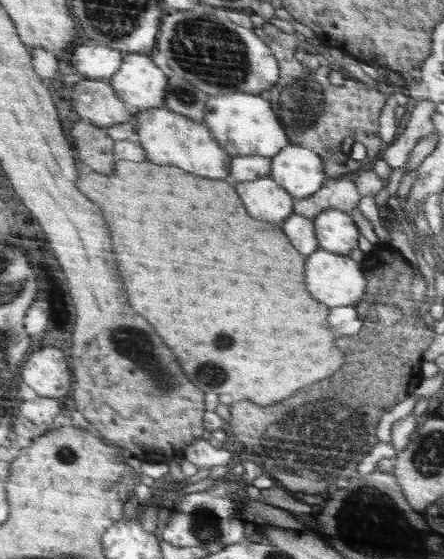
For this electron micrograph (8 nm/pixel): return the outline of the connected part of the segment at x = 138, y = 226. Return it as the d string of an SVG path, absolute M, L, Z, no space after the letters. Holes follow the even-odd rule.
M118 160L114 167L116 167L114 175L104 175L87 170L87 173L82 174L77 186L83 193L90 195L90 199L94 199L94 203L100 203L102 211L106 211L106 219L110 219L110 227L114 227L114 251L118 251L120 261L132 263L124 269L122 279L126 283L126 291L130 291L130 303L134 303L134 311L138 311L144 319L150 319L150 323L154 323L154 327L158 327L158 335L162 335L162 339L166 339L166 343L170 343L172 351L180 357L178 363L182 363L182 369L186 371L186 375L190 375L190 379L194 379L194 383L198 383L198 387L202 387L202 391L214 391L218 395L229 393L234 397L233 401L250 400L258 405L268 406L289 398L294 391L298 391L310 383L330 377L334 371L344 365L346 362L345 352L342 353L341 349L336 349L336 345L334 345L336 335L334 335L332 327L328 325L330 309L326 305L318 303L316 299L312 299L304 285L306 257L300 255L292 247L292 243L288 241L288 237L282 233L280 227L276 227L274 223L262 223L262 221L252 219L246 213L242 201L238 199L234 187L230 187L226 181L220 181L220 179L196 177L178 167L154 165L148 160L142 162ZM226 219L232 219L232 221L236 219L238 229L228 229Z

